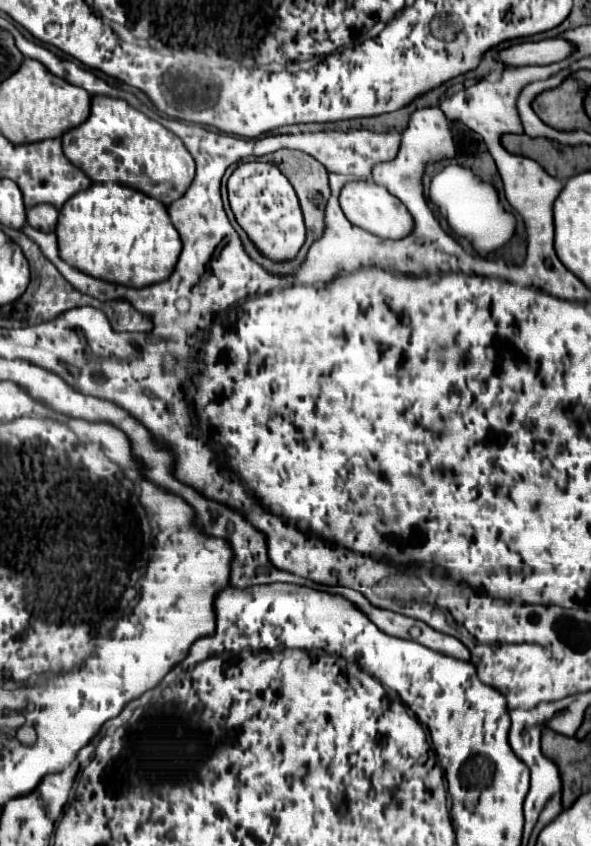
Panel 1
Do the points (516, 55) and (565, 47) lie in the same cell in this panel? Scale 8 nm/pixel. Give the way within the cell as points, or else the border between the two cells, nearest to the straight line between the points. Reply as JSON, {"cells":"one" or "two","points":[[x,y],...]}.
{"cells":"one","points":[[540,49]]}

